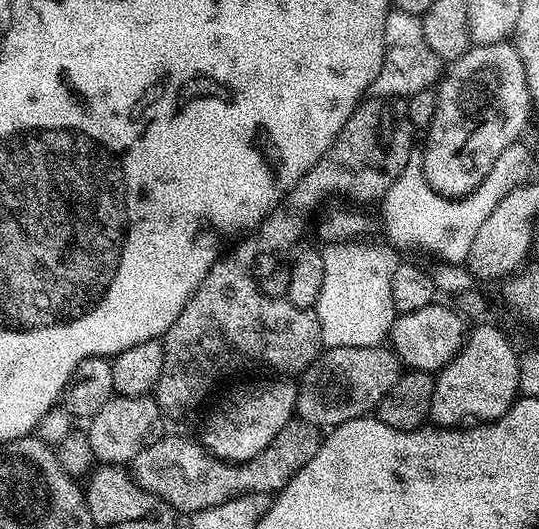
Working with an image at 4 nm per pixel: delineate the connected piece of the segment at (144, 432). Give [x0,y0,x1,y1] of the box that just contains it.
[85,395,165,466]

